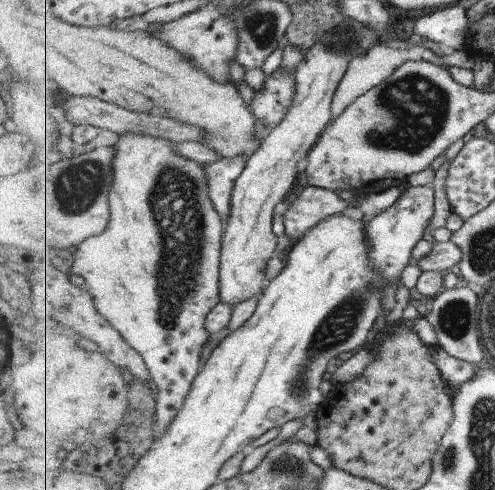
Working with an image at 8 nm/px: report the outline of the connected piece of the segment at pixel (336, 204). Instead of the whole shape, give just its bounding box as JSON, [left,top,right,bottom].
[284,187,350,243]

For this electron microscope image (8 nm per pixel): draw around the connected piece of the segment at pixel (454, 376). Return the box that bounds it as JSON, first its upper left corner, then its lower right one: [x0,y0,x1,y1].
[429,346,476,388]

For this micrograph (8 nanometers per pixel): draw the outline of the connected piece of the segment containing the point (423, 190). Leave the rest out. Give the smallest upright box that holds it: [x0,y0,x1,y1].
[368,185,435,310]

